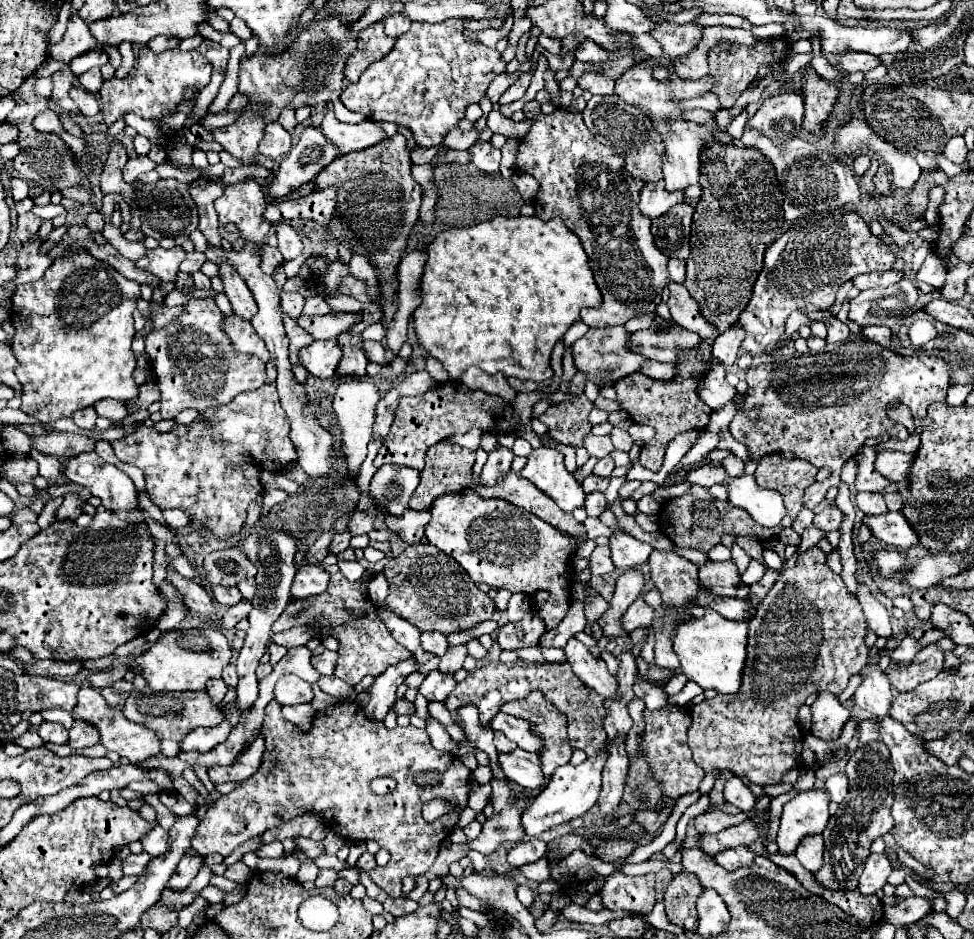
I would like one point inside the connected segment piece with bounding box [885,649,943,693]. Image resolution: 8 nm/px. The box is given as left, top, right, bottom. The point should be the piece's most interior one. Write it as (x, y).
(903, 677)

